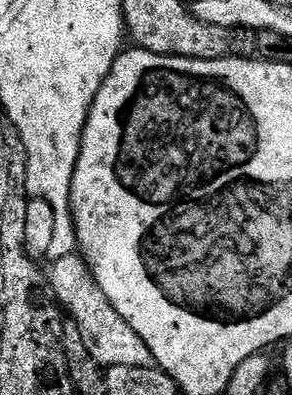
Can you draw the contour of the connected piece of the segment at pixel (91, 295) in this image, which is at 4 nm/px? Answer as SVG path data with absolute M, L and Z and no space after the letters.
M74 254L52 261L47 275L58 305L64 311L65 308L69 311L68 319L79 326L83 342L98 364L106 369L119 366L154 367L155 361L151 350L143 342L143 338L139 338L139 334L135 334L135 330L131 330L131 326L118 314L115 306L111 306L111 302L103 294L103 290L99 290L88 264L80 255Z

